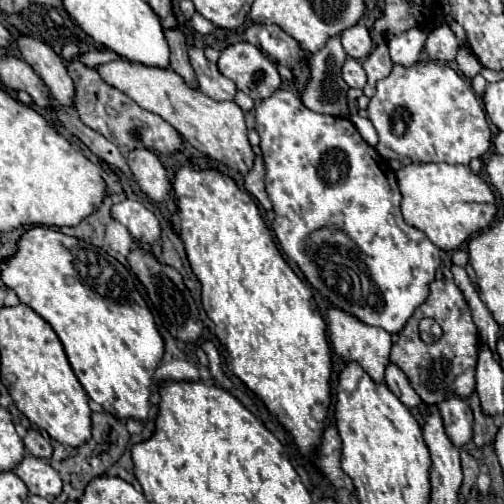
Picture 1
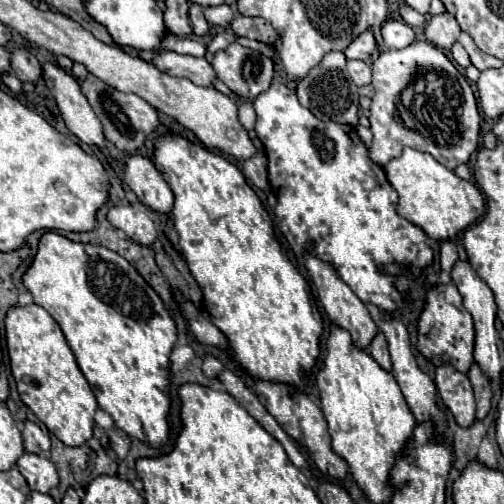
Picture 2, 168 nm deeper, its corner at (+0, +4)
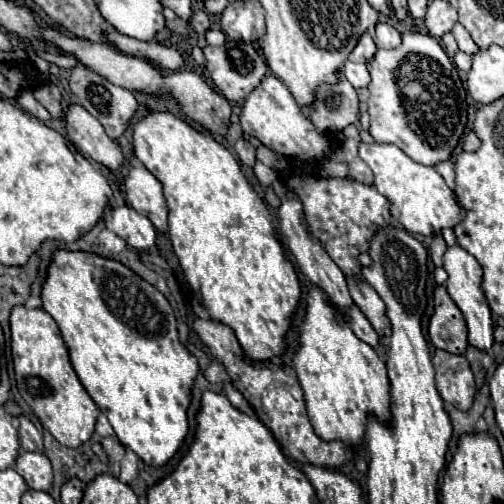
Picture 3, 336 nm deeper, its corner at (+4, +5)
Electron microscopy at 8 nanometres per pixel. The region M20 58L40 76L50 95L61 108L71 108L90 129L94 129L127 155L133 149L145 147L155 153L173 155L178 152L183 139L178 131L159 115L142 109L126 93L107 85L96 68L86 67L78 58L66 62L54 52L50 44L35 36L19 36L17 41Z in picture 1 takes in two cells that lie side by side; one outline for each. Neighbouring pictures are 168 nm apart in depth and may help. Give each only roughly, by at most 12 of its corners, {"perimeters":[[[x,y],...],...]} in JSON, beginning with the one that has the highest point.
{"perimeters":[[[19,36],[20,58],[61,108],[75,86],[61,55],[35,36]],[[67,64],[74,110],[127,155],[173,155],[183,139],[159,115],[107,85]]]}

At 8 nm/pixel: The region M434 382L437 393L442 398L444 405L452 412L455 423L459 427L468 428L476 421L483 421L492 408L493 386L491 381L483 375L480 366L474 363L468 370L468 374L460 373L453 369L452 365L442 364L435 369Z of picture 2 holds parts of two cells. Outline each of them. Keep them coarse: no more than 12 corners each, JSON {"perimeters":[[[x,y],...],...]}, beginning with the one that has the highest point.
{"perimeters":[[[474,363],[467,377],[475,397],[477,421],[492,408],[493,386]],[[442,364],[434,382],[459,427],[477,421],[467,374]]]}

